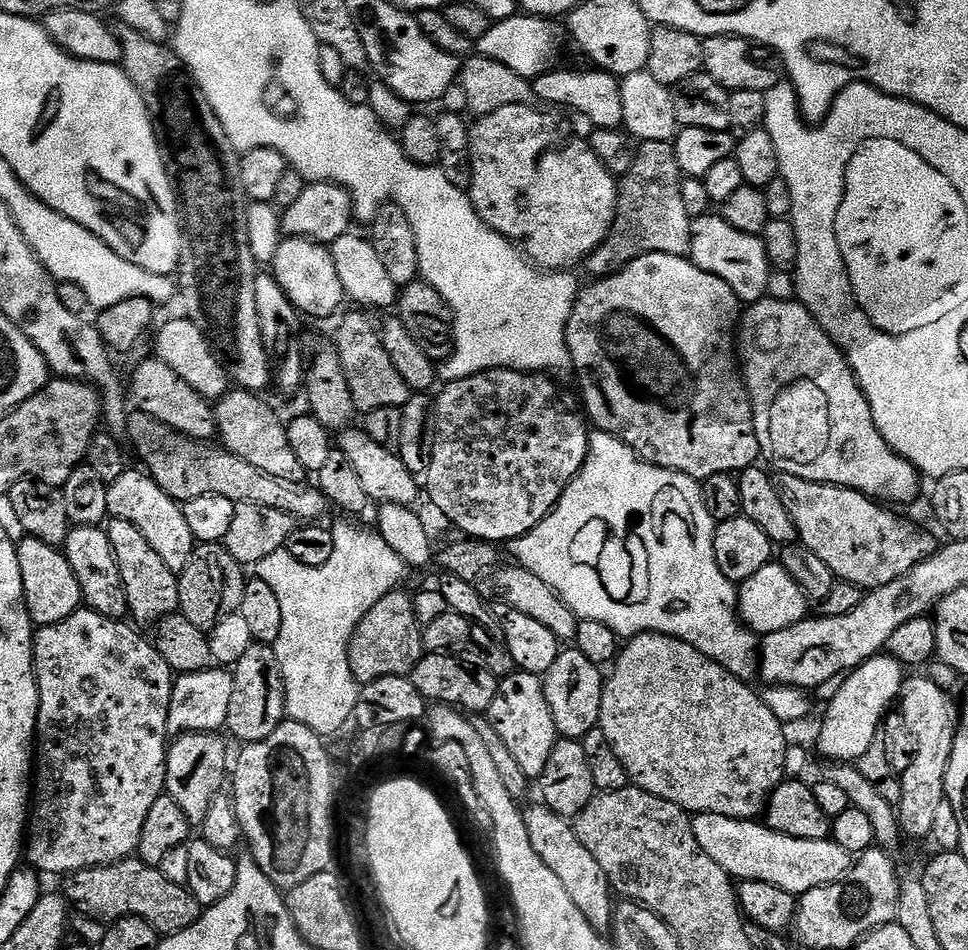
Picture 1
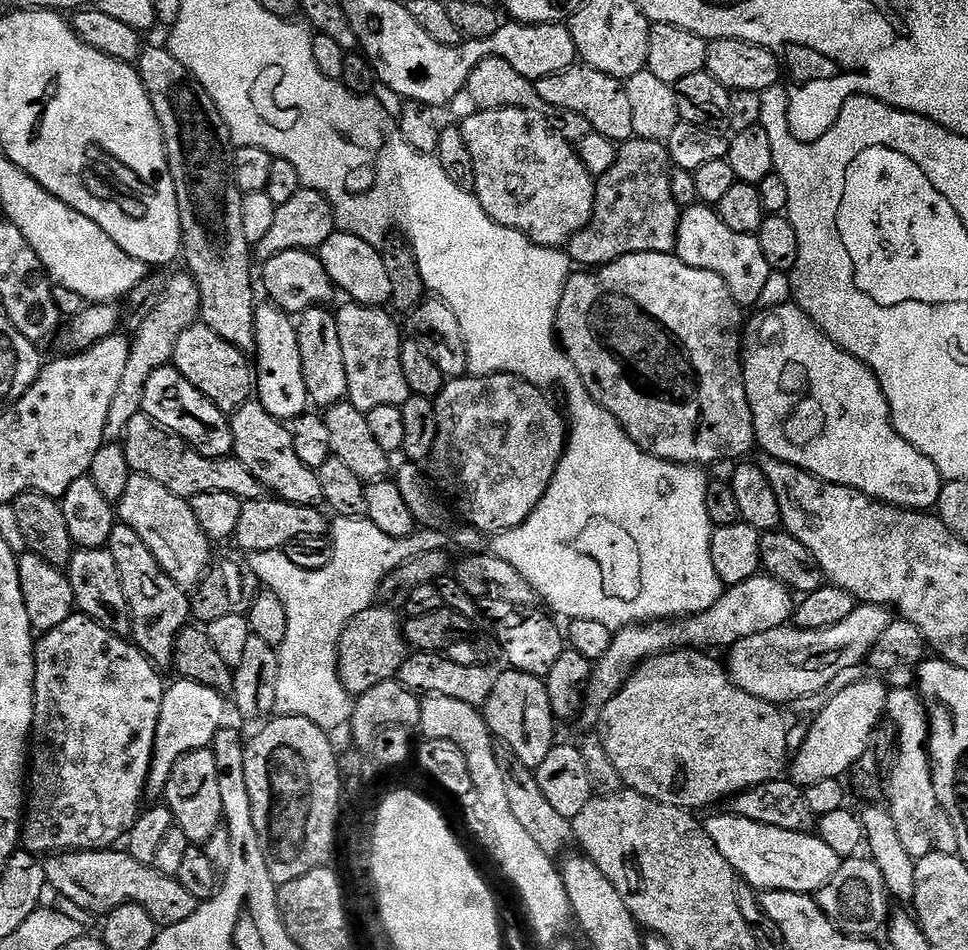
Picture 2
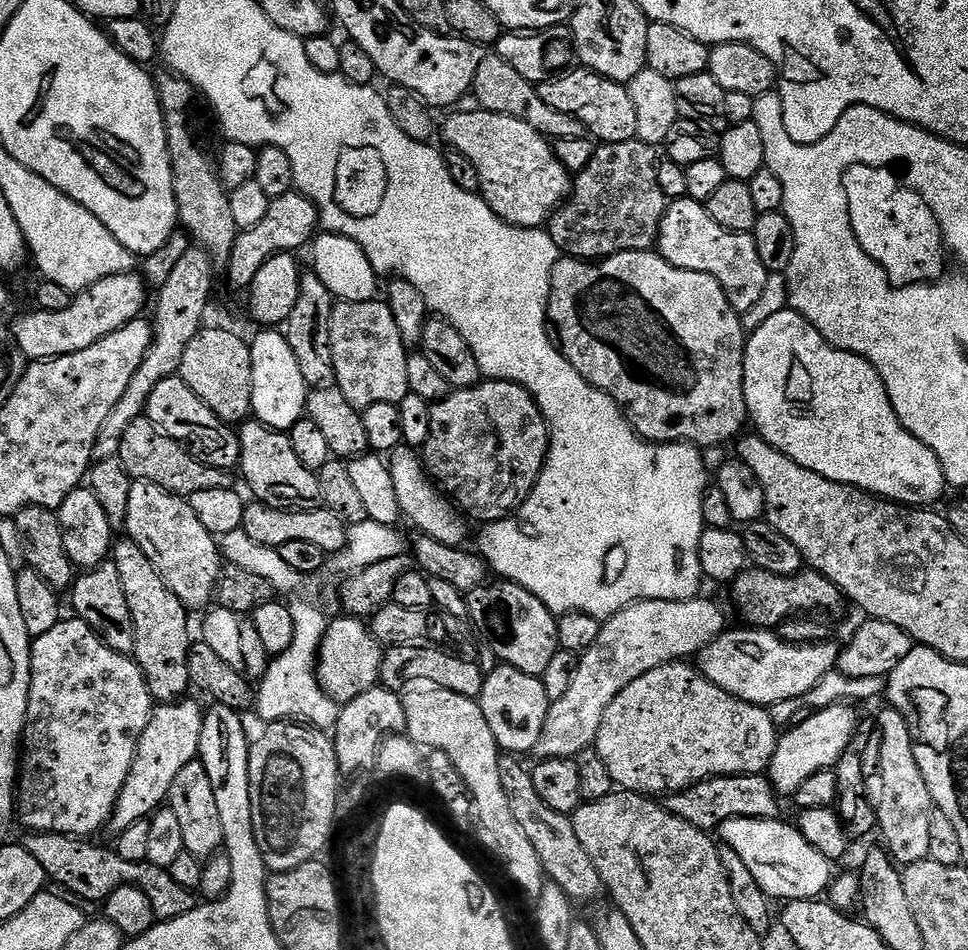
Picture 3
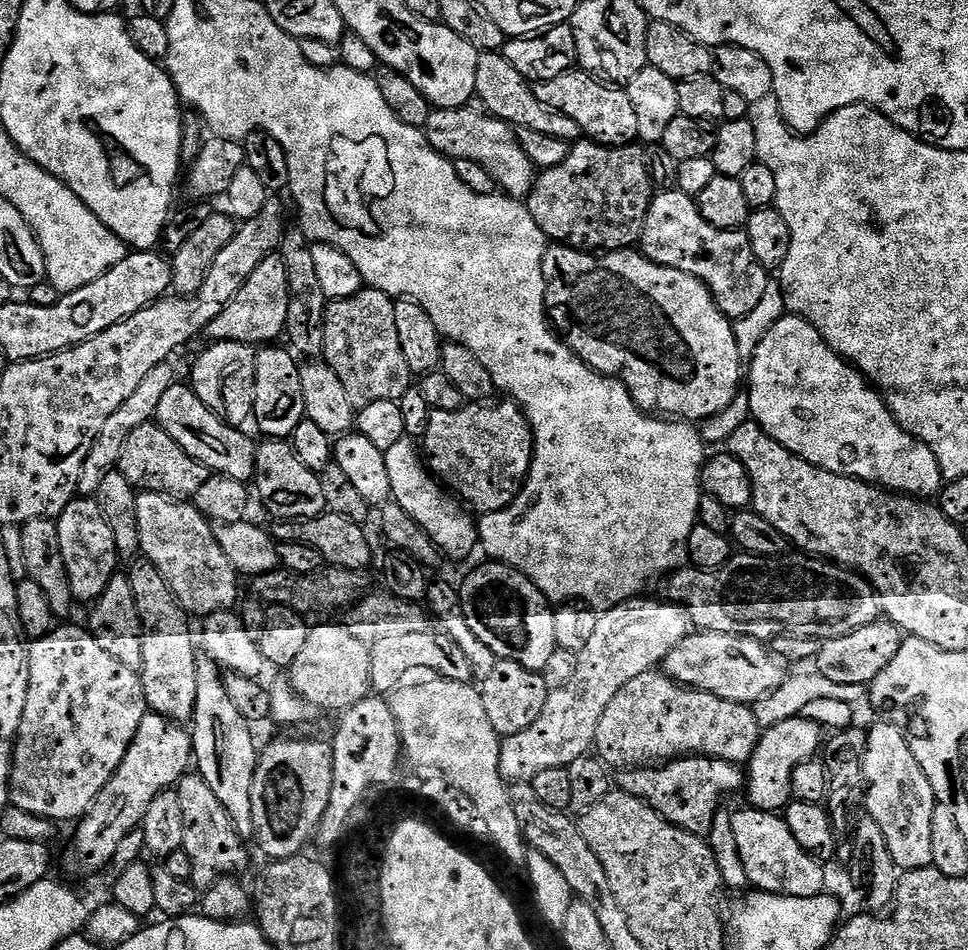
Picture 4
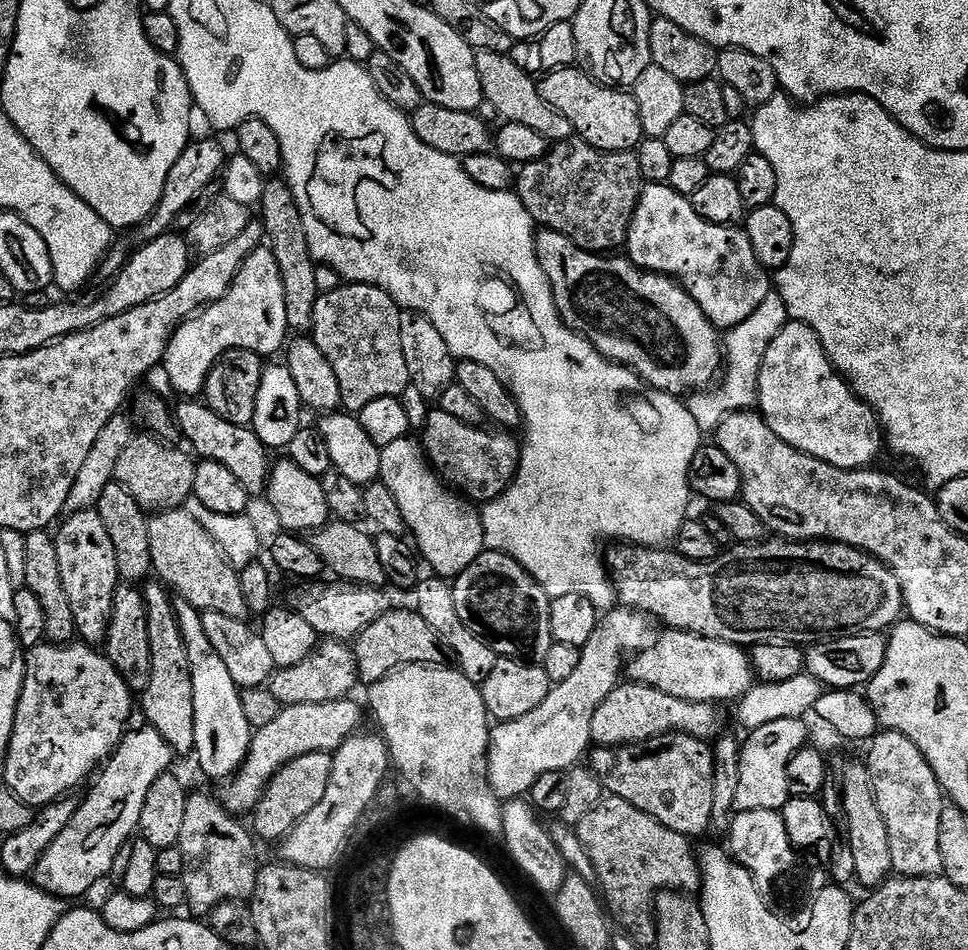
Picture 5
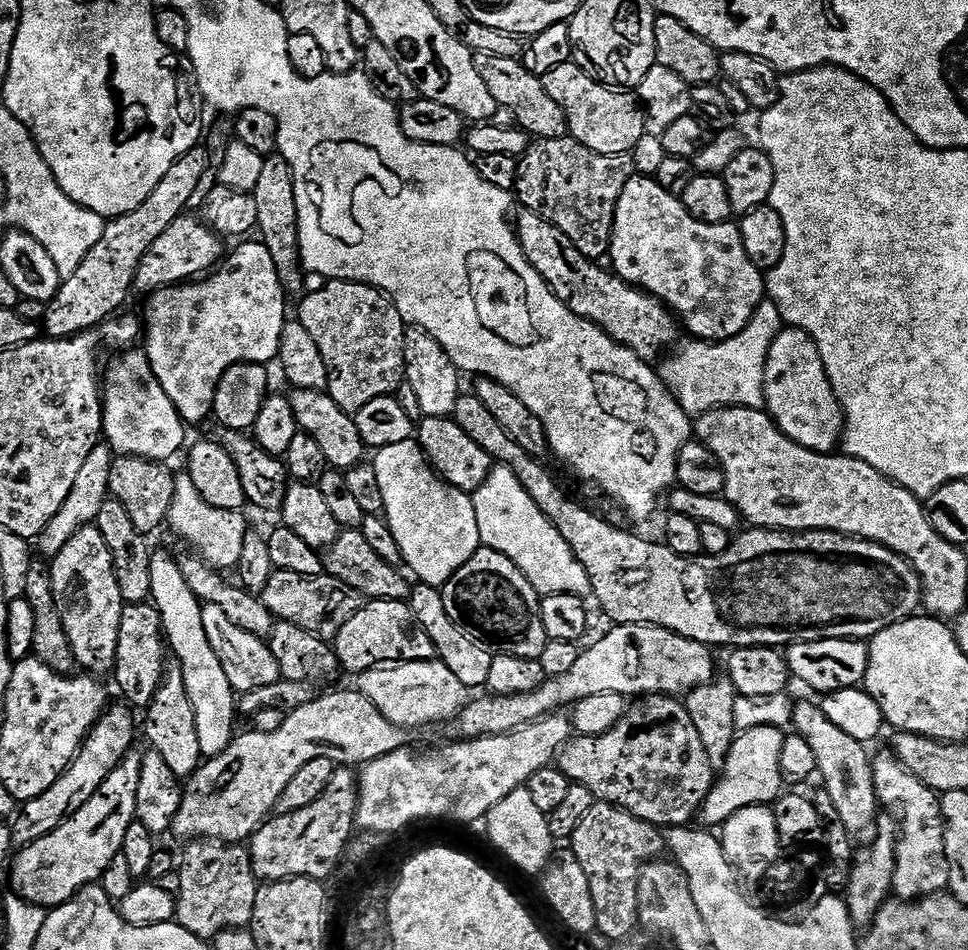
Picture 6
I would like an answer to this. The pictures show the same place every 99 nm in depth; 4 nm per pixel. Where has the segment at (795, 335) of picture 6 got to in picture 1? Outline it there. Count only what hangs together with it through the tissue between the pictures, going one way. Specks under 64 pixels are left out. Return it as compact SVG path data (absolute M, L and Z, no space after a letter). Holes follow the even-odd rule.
M765 298L758 301L757 304L751 305L743 313L742 319L738 325L738 360L742 365L744 374L744 382L748 386L748 397L752 399L752 413L754 414L754 430L758 438L758 446L760 447L760 455L766 461L769 460L773 464L776 472L785 472L786 474L794 474L798 478L806 478L810 482L818 482L819 484L836 484L840 488L855 488L856 491L864 493L866 496L872 497L877 502L883 502L888 506L900 506L896 504L912 504L920 496L920 483L922 477L917 472L915 466L906 458L902 458L892 449L886 442L886 438L882 438L882 434L878 430L878 426L874 422L874 414L870 410L870 402L866 398L866 394L860 389L860 384L856 381L856 374L849 366L848 360L844 357L844 353L840 351L840 347L834 343L822 330L822 326L810 314L810 310L806 310L806 306L801 304L799 300L793 298L791 300L774 300Z

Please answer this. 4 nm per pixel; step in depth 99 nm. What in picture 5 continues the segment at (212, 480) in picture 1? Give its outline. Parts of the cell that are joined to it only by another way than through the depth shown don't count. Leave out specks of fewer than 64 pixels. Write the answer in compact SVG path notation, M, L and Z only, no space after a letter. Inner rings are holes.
M138 434L130 446L122 450L122 458L118 458L115 483L126 486L134 502L138 502L148 514L183 509L194 496L197 461L183 447L175 448L168 443L172 442L165 442L152 434Z

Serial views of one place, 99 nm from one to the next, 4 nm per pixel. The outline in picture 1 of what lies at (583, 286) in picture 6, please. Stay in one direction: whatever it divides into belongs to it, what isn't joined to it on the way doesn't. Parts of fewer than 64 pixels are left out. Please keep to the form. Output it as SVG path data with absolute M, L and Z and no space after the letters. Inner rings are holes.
M670 254L639 256L638 259L631 260L621 272L592 283L596 284L590 285L589 288L587 285L577 296L574 310L568 313L568 328L564 331L572 368L580 379L580 392L584 395L583 411L587 419L599 431L609 432L623 444L633 448L637 456L646 463L659 468L669 468L672 472L681 472L701 482L714 474L739 474L744 469L753 467L761 459L761 455L754 430L752 399L748 397L748 386L738 363L738 325L742 319L742 302L736 297L734 290L730 290L730 286L726 286L722 278L706 274L697 264L692 263L691 259Z

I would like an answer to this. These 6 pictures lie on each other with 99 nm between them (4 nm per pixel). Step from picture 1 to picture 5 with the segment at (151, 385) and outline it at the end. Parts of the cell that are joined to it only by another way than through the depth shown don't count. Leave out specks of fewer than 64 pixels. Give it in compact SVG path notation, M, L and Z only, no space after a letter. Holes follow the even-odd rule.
M196 398L185 399L174 408L174 424L178 432L188 439L187 447L200 460L213 460L226 466L226 470L230 470L230 474L234 474L234 478L242 482L249 497L265 495L270 471L270 459L268 460L270 449L261 442L251 427L243 428L234 426L234 422L226 422L226 418L214 414L214 410L208 407L207 403Z

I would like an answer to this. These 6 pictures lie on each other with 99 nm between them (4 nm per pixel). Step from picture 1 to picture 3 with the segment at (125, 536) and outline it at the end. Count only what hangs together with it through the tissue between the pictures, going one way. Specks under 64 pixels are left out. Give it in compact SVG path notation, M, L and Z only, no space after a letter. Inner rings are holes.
M120 538L113 543L111 559L118 566L118 575L122 578L122 590L126 590L126 606L130 606L130 614L134 618L134 634L136 665L148 683L153 701L161 704L174 704L189 695L192 688L190 678L190 658L188 651L192 649L193 637L188 637L189 609L162 582L162 574L154 570L154 562L142 554L142 550L133 540Z

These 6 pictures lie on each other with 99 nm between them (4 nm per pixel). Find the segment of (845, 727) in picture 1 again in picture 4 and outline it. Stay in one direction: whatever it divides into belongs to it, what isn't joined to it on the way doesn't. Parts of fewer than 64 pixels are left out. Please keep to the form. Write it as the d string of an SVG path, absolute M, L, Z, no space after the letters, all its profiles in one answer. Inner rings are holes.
M798 715L763 729L760 741L746 765L747 803L761 812L779 813L792 800L792 775L802 762L813 759L822 748L819 723Z

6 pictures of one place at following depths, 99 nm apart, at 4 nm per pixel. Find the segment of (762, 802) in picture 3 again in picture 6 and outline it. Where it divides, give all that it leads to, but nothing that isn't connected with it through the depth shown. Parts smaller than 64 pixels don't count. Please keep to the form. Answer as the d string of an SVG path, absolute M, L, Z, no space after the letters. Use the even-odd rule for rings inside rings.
M675 695L637 699L606 734L577 735L560 749L558 767L572 783L586 786L597 801L625 808L661 829L682 828L697 819L714 783L712 763L687 707Z

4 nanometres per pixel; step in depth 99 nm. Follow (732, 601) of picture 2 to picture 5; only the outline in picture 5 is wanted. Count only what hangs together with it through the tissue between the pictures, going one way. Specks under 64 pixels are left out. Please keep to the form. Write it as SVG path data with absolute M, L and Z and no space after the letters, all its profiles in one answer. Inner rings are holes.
M623 606L605 611L599 617L594 634L590 634L590 642L586 642L586 646L581 651L578 670L574 670L574 674L570 674L566 682L555 685L546 702L538 706L538 710L530 710L530 714L522 714L522 718L517 720L497 723L491 729L486 757L486 779L488 787L501 801L507 802L523 797L531 793L534 782L538 782L542 774L564 772L577 767L583 761L580 760L583 756L585 759L592 744L590 722L594 720L594 710L598 710L598 706L606 702L608 695L616 689L617 684L621 683L622 673L626 668L626 658L635 656L641 648L652 643L654 639L652 627L654 627L653 621L643 612L633 612L632 609Z

